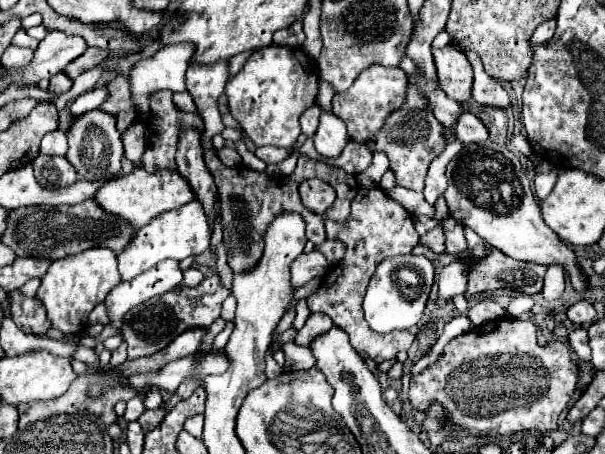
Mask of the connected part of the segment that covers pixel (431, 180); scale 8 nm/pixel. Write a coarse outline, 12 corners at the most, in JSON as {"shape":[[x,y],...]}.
{"shape":[[451,141],[431,161],[425,177],[427,203],[433,205],[447,189],[445,167],[463,143]]}

